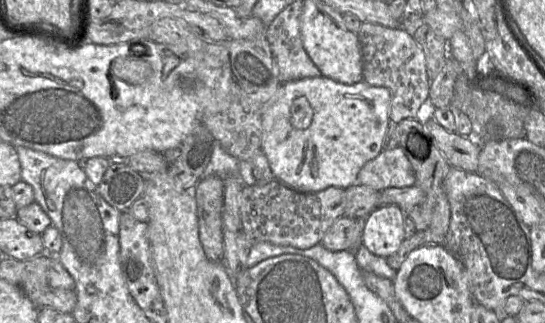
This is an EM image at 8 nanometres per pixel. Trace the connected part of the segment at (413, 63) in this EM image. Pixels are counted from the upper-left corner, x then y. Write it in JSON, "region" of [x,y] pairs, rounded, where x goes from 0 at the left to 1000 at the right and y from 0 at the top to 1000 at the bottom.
{"region":[[[666,68],[655,111],[666,180],[666,251],[683,266],[706,269],[717,288],[716,378],[730,384],[747,365],[763,368],[769,334],[785,307],[789,266],[771,142],[736,84],[714,87]]]}

